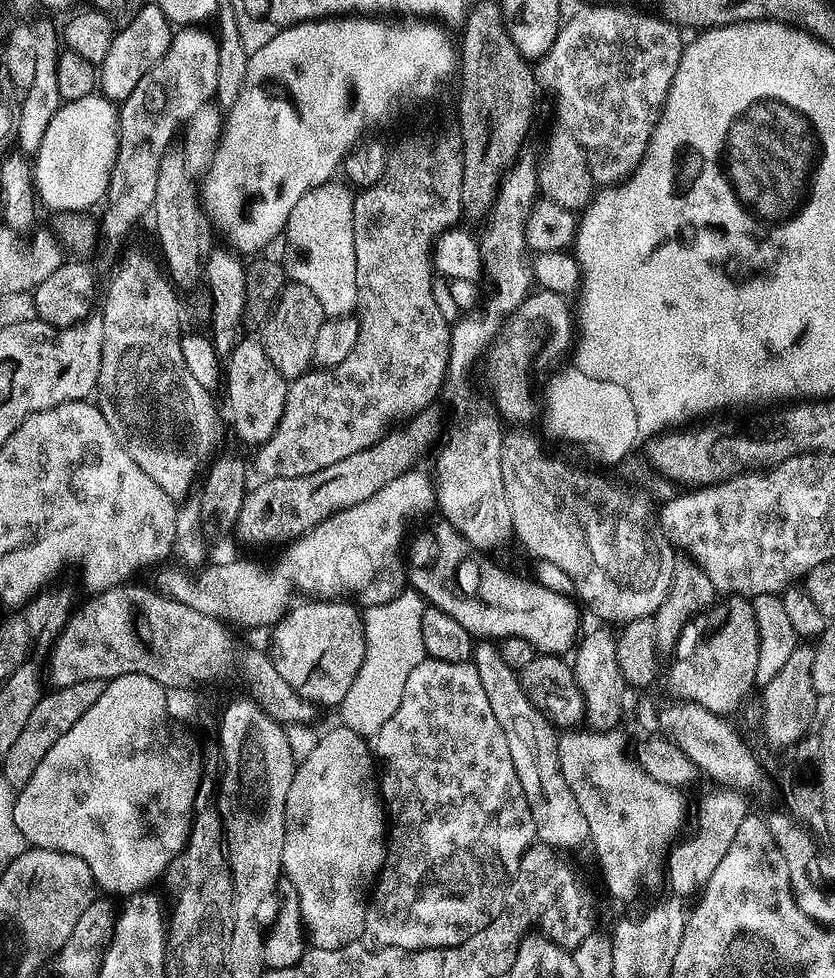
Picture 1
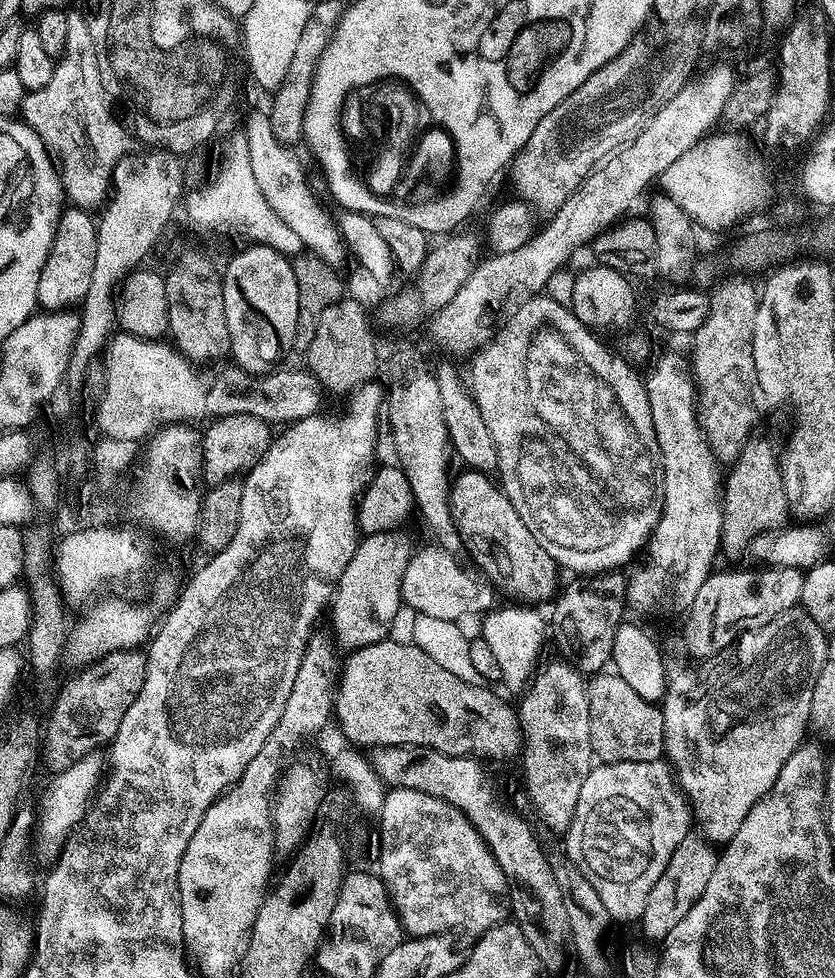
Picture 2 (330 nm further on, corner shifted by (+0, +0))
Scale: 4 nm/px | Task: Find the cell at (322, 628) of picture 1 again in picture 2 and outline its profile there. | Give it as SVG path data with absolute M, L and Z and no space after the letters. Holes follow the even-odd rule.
M375 532L365 535L356 545L354 558L342 570L340 579L334 585L334 591L330 597L330 612L332 608L332 632L336 635L338 643L344 650L355 650L362 646L370 646L374 642L385 639L392 628L392 623L396 620L396 615L402 609L400 587L403 582L403 571L406 570L410 557L410 549L401 533Z

